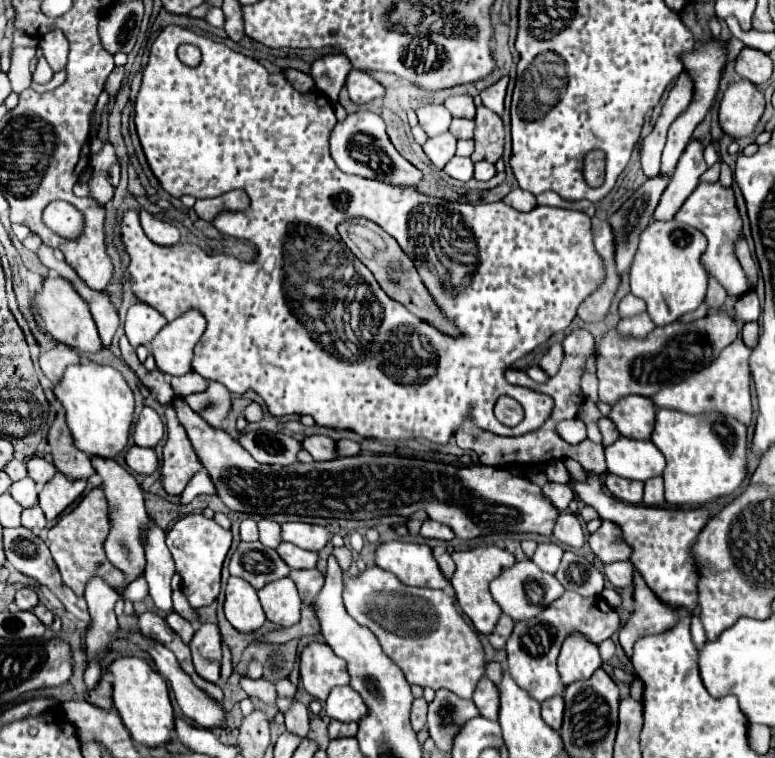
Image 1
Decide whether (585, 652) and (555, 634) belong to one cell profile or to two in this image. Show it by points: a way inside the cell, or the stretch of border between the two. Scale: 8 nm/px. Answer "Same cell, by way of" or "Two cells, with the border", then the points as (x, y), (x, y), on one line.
Two cells, with the border (565, 688), (562, 685), (557, 668), (557, 660), (564, 641), (571, 634), (578, 632), (590, 643), (599, 646)

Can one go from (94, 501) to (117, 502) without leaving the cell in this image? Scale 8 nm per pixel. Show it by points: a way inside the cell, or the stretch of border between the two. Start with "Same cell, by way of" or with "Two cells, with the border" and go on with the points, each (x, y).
Two cells, with the border (100, 486), (108, 502), (108, 517), (111, 523), (108, 538), (104, 543), (104, 551), (110, 563), (124, 573), (125, 582)

